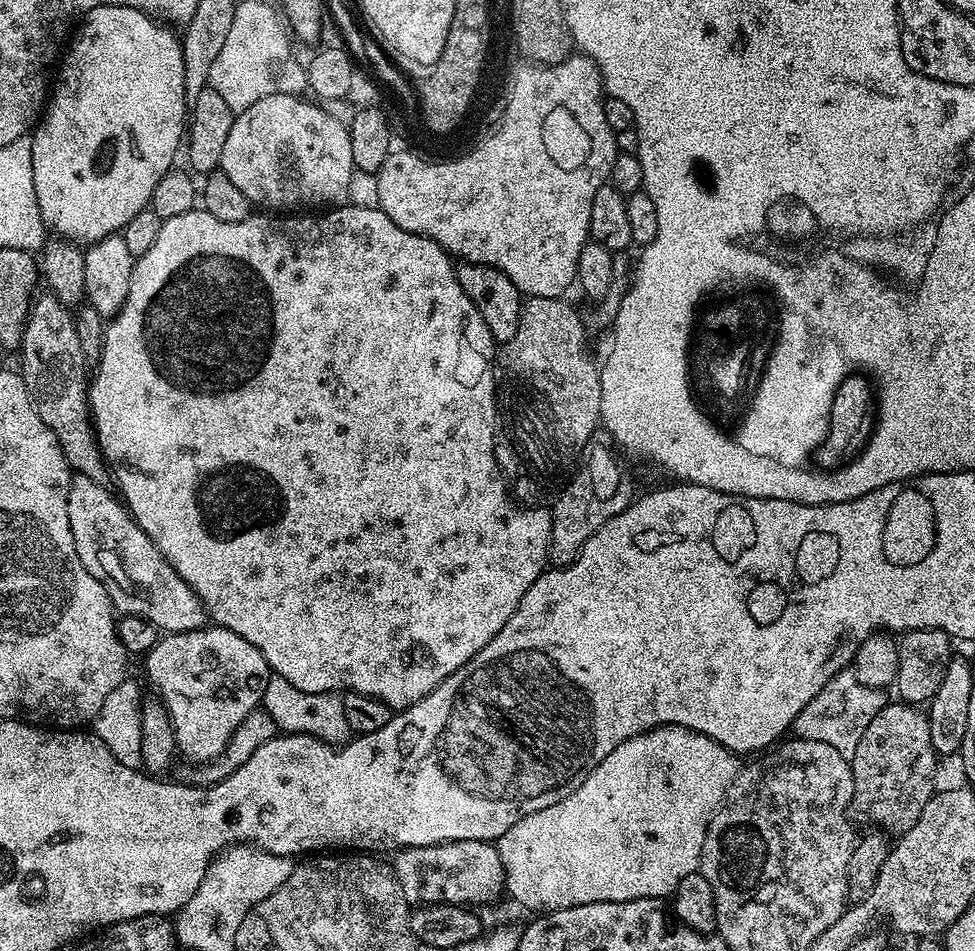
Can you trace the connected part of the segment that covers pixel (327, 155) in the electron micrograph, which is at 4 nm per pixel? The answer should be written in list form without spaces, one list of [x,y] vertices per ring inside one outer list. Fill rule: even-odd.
[[[281,92],[267,96],[239,113],[230,126],[219,171],[224,172],[226,178],[230,178],[230,182],[234,182],[234,186],[238,186],[238,190],[242,190],[257,209],[271,210],[276,214],[296,214],[301,210],[328,210],[343,205],[348,199],[348,187],[354,171],[348,124],[331,116],[324,109],[327,107],[311,99],[300,99],[304,98]]]

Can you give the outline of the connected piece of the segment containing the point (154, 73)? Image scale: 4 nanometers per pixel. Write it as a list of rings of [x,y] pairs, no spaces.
[[[98,6],[87,9],[83,16],[84,21],[81,22],[76,37],[74,37],[74,32],[66,51],[63,53],[62,63],[58,68],[60,81],[57,84],[55,81],[50,92],[50,99],[31,133],[31,137],[34,188],[35,193],[38,194],[38,210],[42,214],[45,225],[51,231],[53,228],[56,231],[53,233],[59,234],[63,239],[73,241],[80,246],[87,246],[95,244],[97,240],[107,236],[117,235],[124,229],[126,222],[130,222],[130,218],[134,218],[134,214],[138,214],[143,208],[151,205],[154,186],[158,186],[162,174],[169,172],[177,163],[176,151],[179,148],[181,151],[182,141],[186,136],[186,121],[190,115],[190,102],[184,97],[186,94],[186,66],[182,66],[181,37],[177,33],[175,36],[172,33],[175,31],[167,23],[130,6]]]

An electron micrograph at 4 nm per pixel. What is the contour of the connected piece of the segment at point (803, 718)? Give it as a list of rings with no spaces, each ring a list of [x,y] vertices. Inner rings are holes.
[[[844,669],[830,680],[806,704],[806,709],[798,714],[792,727],[797,739],[825,742],[833,746],[843,757],[851,759],[870,721],[888,702],[879,689],[862,685],[851,669]]]

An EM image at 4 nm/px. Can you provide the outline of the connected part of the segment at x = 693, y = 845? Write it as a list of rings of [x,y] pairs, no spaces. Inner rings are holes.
[[[664,724],[661,728],[651,728],[641,736],[622,742],[622,746],[610,750],[610,754],[602,758],[602,762],[598,762],[598,766],[584,779],[582,786],[574,790],[574,794],[566,794],[562,802],[554,802],[554,806],[546,806],[546,810],[534,810],[534,814],[526,814],[526,818],[514,822],[514,826],[510,826],[510,830],[506,830],[506,834],[502,834],[500,839],[495,841],[498,854],[502,858],[507,895],[509,897],[512,895],[522,907],[533,908],[533,913],[536,914],[557,912],[563,908],[582,906],[590,902],[622,902],[651,896],[671,897],[676,891],[678,882],[682,882],[686,874],[699,869],[702,842],[706,838],[708,824],[723,802],[730,782],[740,772],[741,767],[742,760],[737,753],[726,750],[726,746],[714,742],[714,738],[706,738],[706,734],[677,724]]]

